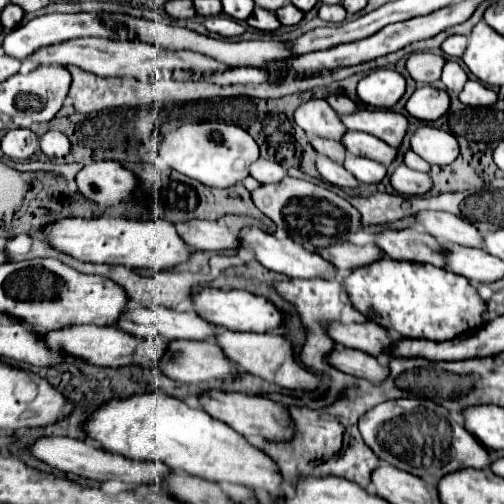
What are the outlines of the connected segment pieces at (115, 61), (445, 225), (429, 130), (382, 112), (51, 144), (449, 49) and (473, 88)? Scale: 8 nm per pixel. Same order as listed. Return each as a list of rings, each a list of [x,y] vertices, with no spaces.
[[[79,37],[69,39],[63,43],[47,45],[37,51],[33,51],[29,61],[37,65],[75,65],[83,71],[95,73],[99,77],[135,77],[135,79],[147,79],[147,77],[159,77],[163,73],[169,75],[173,67],[197,67],[197,71],[225,71],[227,67],[223,63],[217,63],[209,59],[207,55],[197,55],[195,51],[157,51],[157,47],[145,47],[145,43],[133,43],[133,41],[115,41],[115,39],[101,39],[101,37]]]
[[[427,211],[417,217],[423,221],[427,231],[439,239],[439,243],[457,243],[463,247],[483,247],[481,231],[463,217],[441,213],[441,211]]]
[[[419,127],[411,137],[411,149],[431,165],[449,165],[459,157],[457,139],[435,127]]]
[[[357,107],[351,115],[341,115],[341,121],[349,131],[365,131],[371,133],[385,143],[399,147],[407,129],[409,121],[405,115],[395,113],[391,109],[363,109]]]
[[[55,129],[47,131],[47,133],[41,137],[39,145],[41,145],[41,151],[43,151],[47,157],[51,157],[51,159],[53,159],[53,157],[55,157],[55,159],[61,159],[61,157],[69,155],[69,151],[71,151],[71,141],[67,139],[67,135],[61,133],[61,131],[55,131]]]
[[[453,35],[453,37],[447,37],[441,45],[441,49],[449,55],[449,57],[463,57],[465,49],[467,49],[467,37],[463,35]]]
[[[467,81],[465,89],[459,93],[459,101],[471,107],[491,107],[497,103],[497,99],[499,95],[479,81]]]

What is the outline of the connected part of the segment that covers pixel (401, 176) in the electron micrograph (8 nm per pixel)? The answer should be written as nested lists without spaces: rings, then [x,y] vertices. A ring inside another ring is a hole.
[[[399,165],[395,169],[395,173],[391,175],[391,185],[403,197],[421,197],[427,191],[431,191],[433,181],[431,181],[431,177],[427,173],[413,171],[407,165]]]

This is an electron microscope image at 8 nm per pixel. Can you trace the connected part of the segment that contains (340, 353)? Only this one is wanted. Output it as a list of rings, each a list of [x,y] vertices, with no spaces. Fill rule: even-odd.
[[[335,349],[335,353],[329,355],[329,363],[343,373],[367,379],[371,383],[383,383],[389,377],[387,365],[381,365],[373,355],[361,353],[357,349]]]

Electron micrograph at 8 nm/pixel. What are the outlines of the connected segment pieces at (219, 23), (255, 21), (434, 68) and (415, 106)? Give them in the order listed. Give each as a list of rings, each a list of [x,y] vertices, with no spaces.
[[[207,17],[205,27],[211,33],[219,33],[221,37],[237,37],[245,33],[245,27],[229,17]]]
[[[255,7],[253,15],[247,19],[247,25],[255,27],[255,29],[259,29],[259,31],[275,31],[275,29],[279,29],[281,23],[279,23],[279,19],[277,19],[275,13],[265,11],[265,9],[261,9],[261,7]]]
[[[429,51],[413,53],[407,59],[407,71],[417,83],[435,83],[441,77],[443,65],[445,65],[445,59]]]
[[[431,85],[419,87],[415,89],[415,93],[409,97],[405,109],[409,111],[409,115],[423,119],[423,121],[437,121],[439,117],[443,117],[449,109],[449,95],[447,91],[435,89]]]

